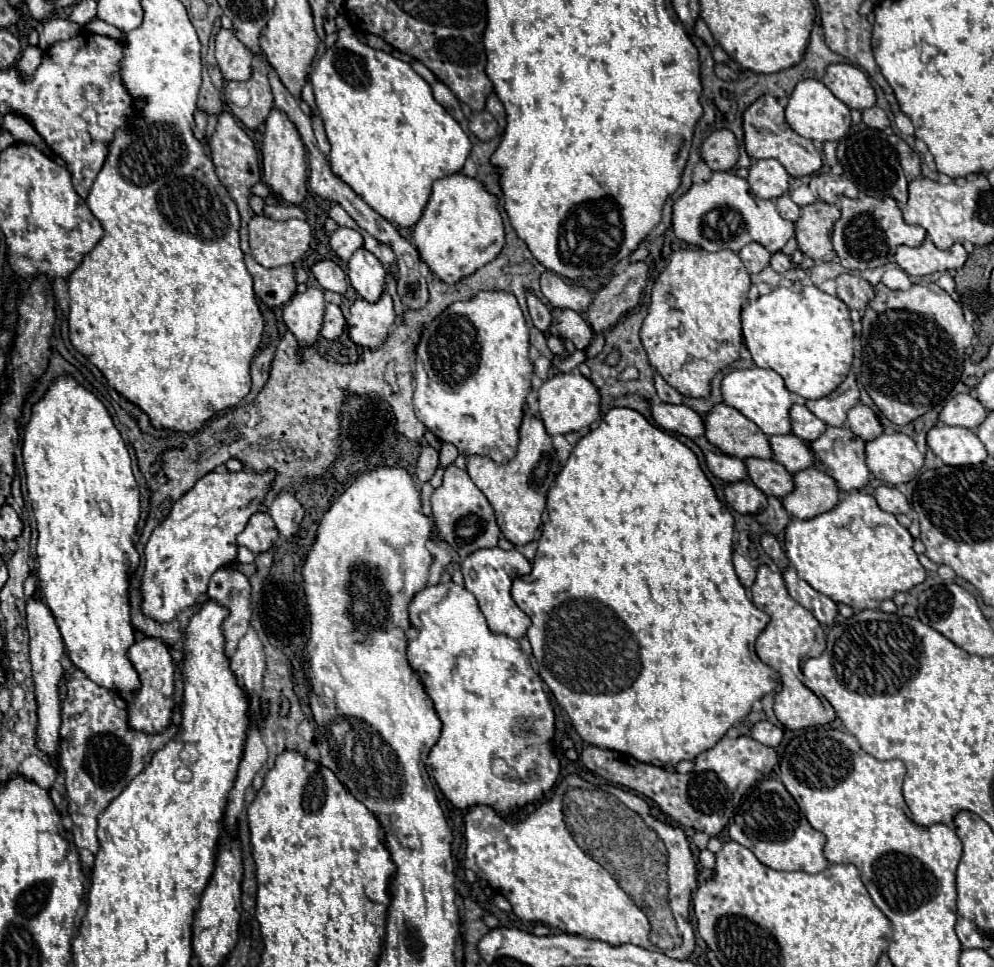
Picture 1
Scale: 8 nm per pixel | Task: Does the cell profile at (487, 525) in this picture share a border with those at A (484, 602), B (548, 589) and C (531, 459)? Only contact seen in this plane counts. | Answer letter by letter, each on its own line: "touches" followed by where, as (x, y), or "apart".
A: touches (476, 550)
B: apart
C: touches (486, 498)

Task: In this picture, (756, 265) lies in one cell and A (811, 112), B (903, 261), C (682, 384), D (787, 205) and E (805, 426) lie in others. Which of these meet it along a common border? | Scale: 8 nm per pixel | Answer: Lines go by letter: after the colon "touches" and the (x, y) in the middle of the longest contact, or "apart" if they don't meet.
A: apart
B: apart
C: touches (743, 264)
D: apart
E: apart

